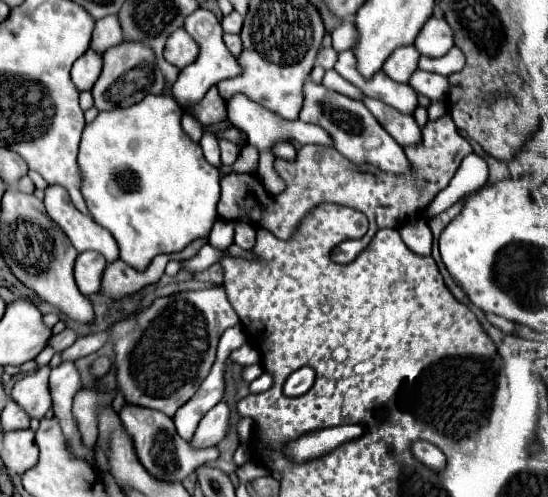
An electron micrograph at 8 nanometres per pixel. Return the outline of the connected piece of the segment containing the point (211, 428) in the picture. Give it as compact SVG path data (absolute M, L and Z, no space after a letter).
M220 402L201 419L191 445L193 447L213 447L219 441L223 441L229 429L231 429L230 412L227 412L226 403Z

